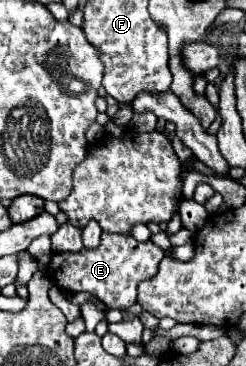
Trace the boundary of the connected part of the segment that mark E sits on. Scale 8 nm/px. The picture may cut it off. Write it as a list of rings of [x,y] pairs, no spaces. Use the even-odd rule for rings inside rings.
[[[102,232],[102,242],[98,248],[82,248],[78,252],[54,252],[46,266],[46,274],[66,292],[90,292],[100,298],[108,308],[126,310],[136,302],[138,284],[158,274],[158,264],[164,256],[166,252],[158,248],[152,240],[138,242],[132,236]]]

